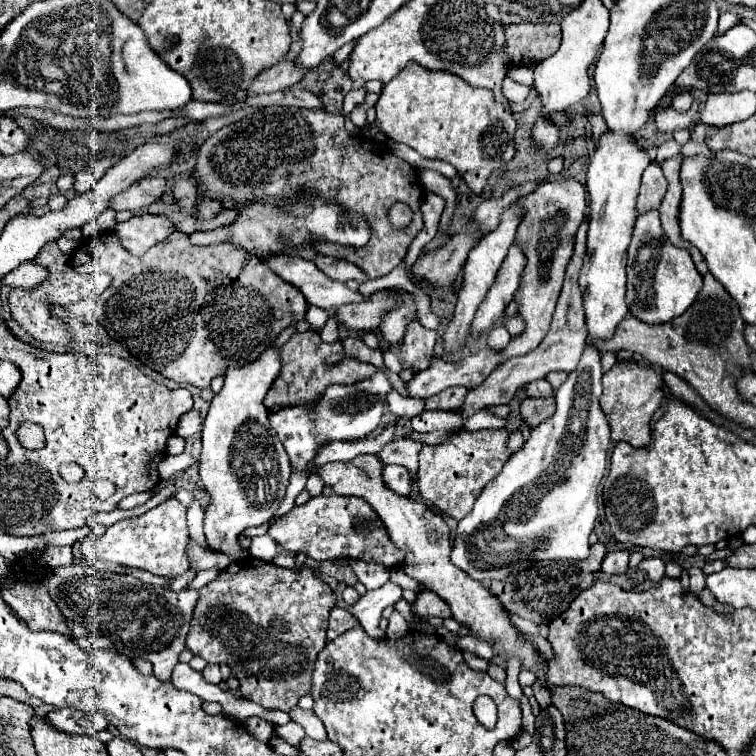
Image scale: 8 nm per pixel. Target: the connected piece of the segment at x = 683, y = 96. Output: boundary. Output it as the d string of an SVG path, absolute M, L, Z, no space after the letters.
M680 92L680 94L676 94L674 98L672 98L672 106L676 108L676 110L680 110L680 112L686 112L686 110L690 110L690 104L692 104L692 94L690 92Z

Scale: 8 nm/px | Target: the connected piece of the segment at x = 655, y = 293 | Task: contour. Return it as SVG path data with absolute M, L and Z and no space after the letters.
M648 210L640 214L632 236L632 254L628 254L626 302L630 312L646 324L670 322L670 318L676 318L690 308L700 288L702 276L694 268L690 252L686 248L676 248L668 242L658 218L658 210Z

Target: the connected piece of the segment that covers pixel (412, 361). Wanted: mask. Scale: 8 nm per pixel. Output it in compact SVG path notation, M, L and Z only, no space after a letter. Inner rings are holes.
M412 322L410 324L410 344L402 344L402 362L414 370L426 370L430 366L430 360L434 358L434 342L436 342L436 332L434 330L424 330L420 334L420 324Z

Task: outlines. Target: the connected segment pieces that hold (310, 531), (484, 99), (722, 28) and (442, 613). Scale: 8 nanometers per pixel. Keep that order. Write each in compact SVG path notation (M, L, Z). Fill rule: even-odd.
M316 496L304 506L294 506L268 530L270 538L288 552L304 552L314 560L336 560L342 556L360 558L366 562L382 562L386 568L398 568L404 562L404 552L398 550L382 526L382 520L362 498L354 496Z
M410 62L398 76L392 78L392 82L384 84L380 100L376 102L376 114L376 126L388 138L408 144L424 158L450 162L474 194L482 194L488 178L496 170L502 170L504 164L516 156L516 120L512 116L510 106L496 102L492 90L474 88L454 74L430 72L416 62Z
M734 10L722 12L720 14L720 24L718 24L718 34L724 34L728 28L732 28L734 24L738 24L738 14Z
M430 590L418 594L418 600L416 600L416 612L418 612L422 618L432 618L432 616L452 618L450 606L448 606L438 594L434 594L434 592L430 592Z

